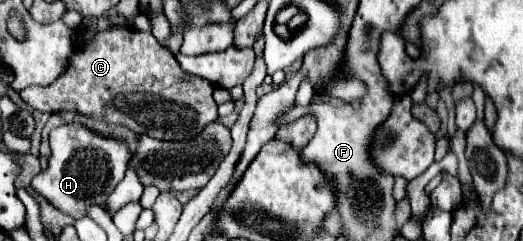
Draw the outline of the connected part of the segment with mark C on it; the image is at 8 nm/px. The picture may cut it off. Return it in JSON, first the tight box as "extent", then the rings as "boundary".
{"extent":[20,29,216,141],"boundary":[[[110,29],[100,33],[90,45],[76,45],[66,73],[56,79],[50,87],[28,87],[20,97],[30,107],[62,107],[62,111],[86,111],[104,117],[110,123],[124,125],[140,135],[148,135],[164,141],[182,141],[198,135],[208,123],[212,123],[216,113],[216,103],[212,99],[212,85],[200,77],[186,75],[176,57],[164,49],[152,33],[140,33],[136,29]]]}

